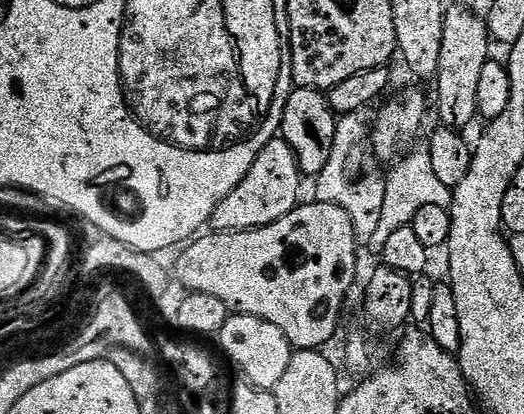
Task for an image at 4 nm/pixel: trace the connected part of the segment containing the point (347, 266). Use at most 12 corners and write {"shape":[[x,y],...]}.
{"shape":[[299,203],[177,253],[186,292],[325,349],[360,245]]}

